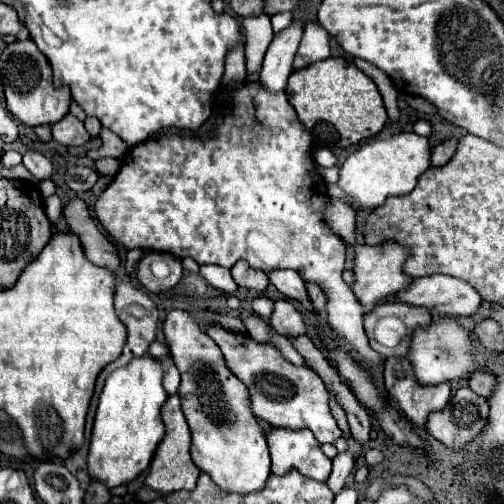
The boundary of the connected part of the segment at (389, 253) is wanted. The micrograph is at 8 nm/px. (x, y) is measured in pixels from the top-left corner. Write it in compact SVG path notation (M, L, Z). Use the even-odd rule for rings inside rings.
M382 241L378 247L372 245L356 245L356 259L354 259L354 283L350 289L354 291L358 303L364 307L364 313L372 311L376 305L386 303L390 297L394 299L400 291L412 285L412 277L404 273L404 263L410 257L410 249L406 245L394 241Z

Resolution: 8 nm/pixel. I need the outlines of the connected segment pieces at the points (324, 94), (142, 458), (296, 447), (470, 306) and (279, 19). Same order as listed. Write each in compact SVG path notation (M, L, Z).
M328 57L302 71L294 71L286 85L286 97L316 147L332 149L356 145L362 139L378 135L388 119L374 81L356 69L356 65L348 65L342 57Z
M142 355L106 377L94 417L88 467L90 475L104 481L108 487L128 483L146 471L156 447L164 439L166 431L160 415L160 409L168 399L162 385L164 373L166 369L160 359Z
M272 429L266 439L274 475L284 475L290 469L298 469L316 481L326 481L330 477L332 461L322 453L320 443L314 439L312 431Z
M450 275L420 277L420 279L416 279L414 287L410 287L410 291L406 291L406 295L398 295L398 301L404 301L410 305L422 305L428 309L438 309L440 315L474 315L478 311L478 307L482 305L482 297L472 285L468 285L462 279L450 277Z
M292 12L278 13L271 17L272 27L274 27L274 33L280 33L284 31L286 27L290 27L290 23L293 21Z

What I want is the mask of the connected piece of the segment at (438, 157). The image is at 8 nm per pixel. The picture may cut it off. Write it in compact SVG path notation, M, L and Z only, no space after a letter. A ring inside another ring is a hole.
M450 139L450 141L444 141L440 143L438 147L432 149L432 157L430 157L430 165L432 167L442 167L450 161L450 157L454 155L454 149L456 149L456 139Z

